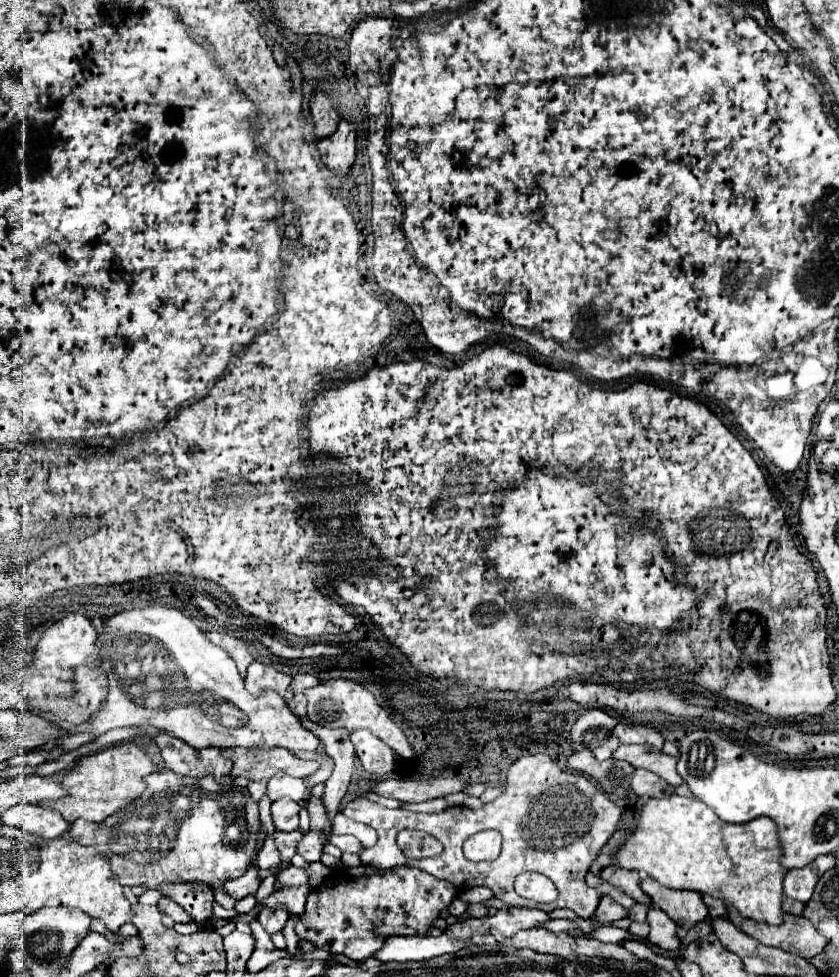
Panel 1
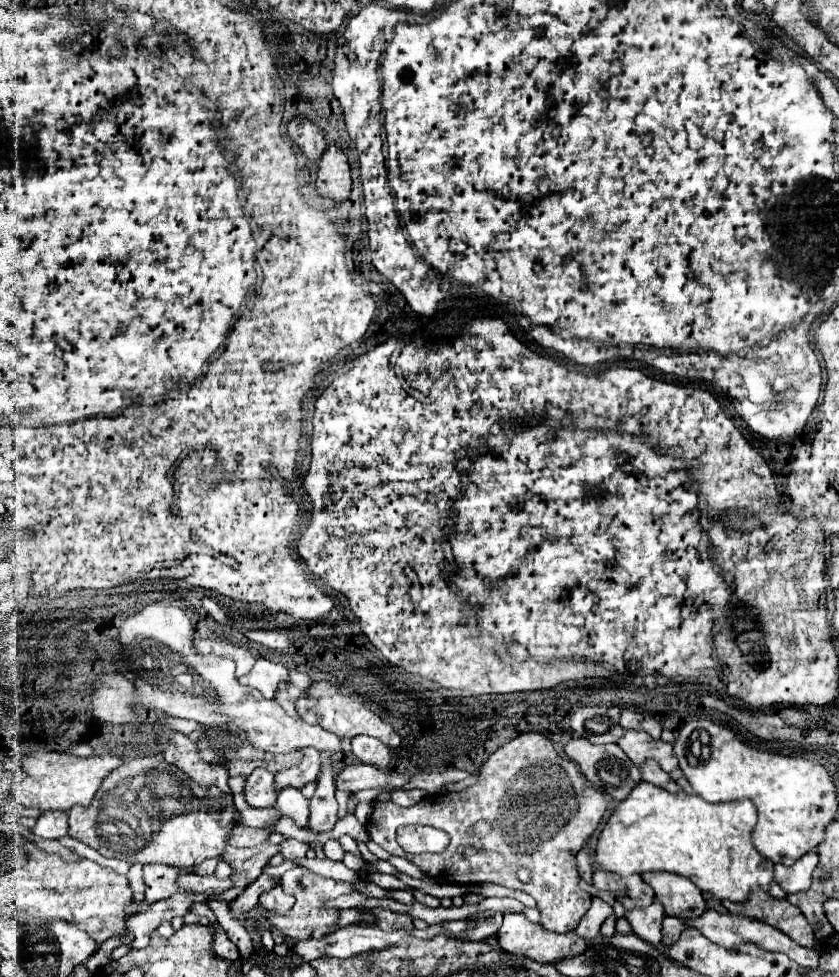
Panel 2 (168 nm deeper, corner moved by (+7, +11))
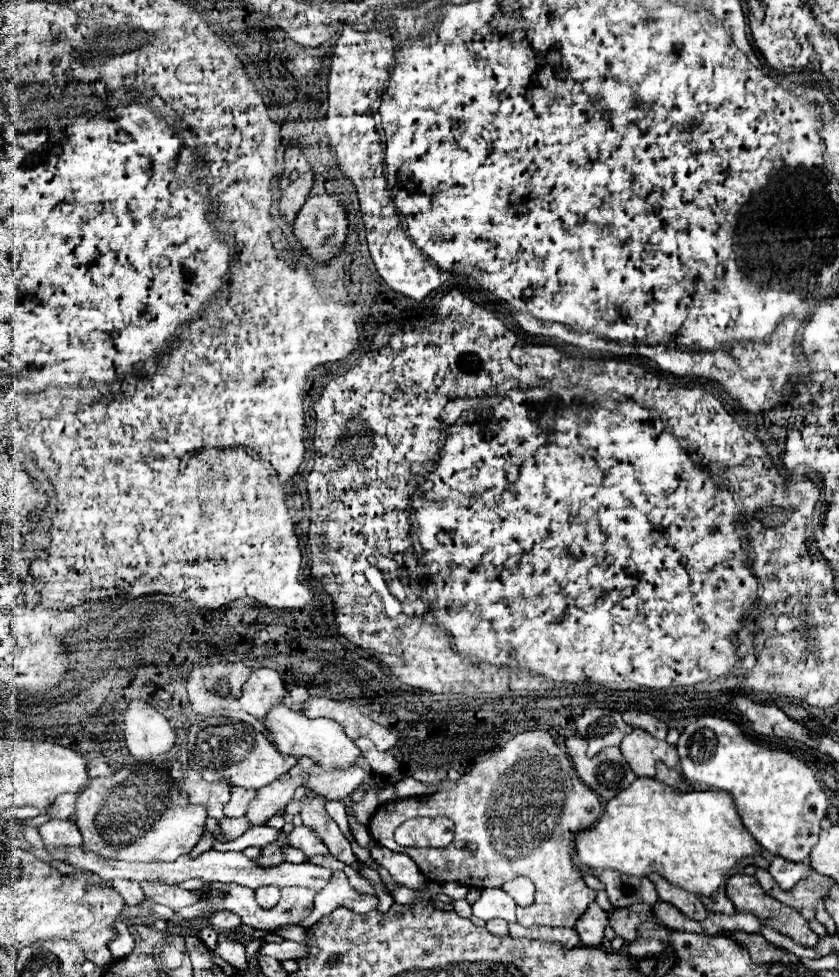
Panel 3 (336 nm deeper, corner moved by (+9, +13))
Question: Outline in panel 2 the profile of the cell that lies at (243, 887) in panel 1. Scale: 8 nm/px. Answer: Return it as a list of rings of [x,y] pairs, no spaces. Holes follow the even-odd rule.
[[[190,874],[190,876],[184,876],[178,880],[182,888],[186,890],[192,890],[192,892],[204,892],[204,894],[222,894],[226,892],[228,888],[234,886],[234,880],[230,876],[226,878],[218,878],[216,874],[210,874],[210,876],[196,876],[196,874]]]

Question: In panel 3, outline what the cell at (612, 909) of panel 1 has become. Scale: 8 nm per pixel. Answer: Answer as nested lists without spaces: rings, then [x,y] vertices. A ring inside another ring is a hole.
[[[594,902],[578,920],[576,932],[584,946],[600,946],[604,940],[606,926],[608,926],[608,914]]]

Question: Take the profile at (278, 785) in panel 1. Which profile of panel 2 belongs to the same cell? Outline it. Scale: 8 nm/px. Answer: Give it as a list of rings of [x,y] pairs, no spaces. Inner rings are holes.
[[[256,768],[246,782],[244,788],[246,802],[256,808],[270,808],[274,806],[280,790],[274,784],[274,774],[268,772],[266,768]]]

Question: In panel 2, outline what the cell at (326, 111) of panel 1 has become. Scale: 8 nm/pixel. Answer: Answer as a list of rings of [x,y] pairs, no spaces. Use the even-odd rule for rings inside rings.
[[[296,116],[288,124],[288,134],[310,160],[318,162],[318,158],[322,156],[322,150],[326,148],[324,130],[314,126],[314,122],[308,116]]]

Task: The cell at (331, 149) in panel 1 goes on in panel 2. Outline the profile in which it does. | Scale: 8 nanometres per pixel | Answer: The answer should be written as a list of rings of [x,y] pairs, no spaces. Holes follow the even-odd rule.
[[[328,144],[318,162],[318,192],[336,202],[342,202],[350,194],[350,166],[344,150],[336,144]]]

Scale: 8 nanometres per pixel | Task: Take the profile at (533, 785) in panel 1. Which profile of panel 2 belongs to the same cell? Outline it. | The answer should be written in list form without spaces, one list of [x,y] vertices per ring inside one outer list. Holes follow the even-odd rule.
[[[532,732],[498,748],[480,768],[478,784],[468,790],[426,796],[408,808],[398,806],[392,800],[374,800],[374,810],[366,828],[368,836],[380,848],[392,856],[408,858],[436,882],[494,882],[512,890],[522,890],[538,902],[544,928],[570,932],[578,926],[592,900],[592,896],[578,886],[576,854],[600,824],[606,806],[604,792],[590,786],[574,762],[558,756],[544,734]],[[478,820],[488,820],[492,824],[490,836],[482,840],[468,838],[466,830]],[[400,824],[428,824],[432,828],[442,828],[448,832],[448,840],[430,840],[430,846],[428,840],[424,840],[424,846],[414,846],[416,842],[408,840],[410,846],[398,846],[396,828]],[[518,866],[530,870],[530,884],[522,884],[516,878]]]

